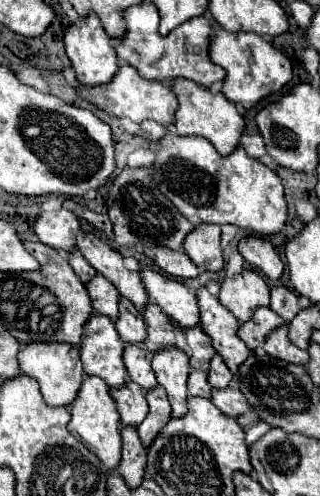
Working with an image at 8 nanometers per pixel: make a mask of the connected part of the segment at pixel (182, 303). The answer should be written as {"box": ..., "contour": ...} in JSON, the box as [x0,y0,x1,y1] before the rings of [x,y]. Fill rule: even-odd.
{"box":[140,267,200,329],"contour":[[[142,267],[140,275],[148,289],[150,301],[156,303],[172,321],[176,321],[182,329],[200,325],[200,309],[194,291],[148,267]]]}

